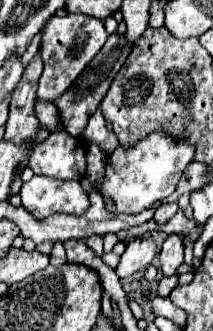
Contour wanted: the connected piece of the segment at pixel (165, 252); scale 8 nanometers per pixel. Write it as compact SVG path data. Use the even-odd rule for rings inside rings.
M169 234L169 238L163 242L161 248L161 272L165 276L175 274L179 264L183 264L183 236L181 234Z

